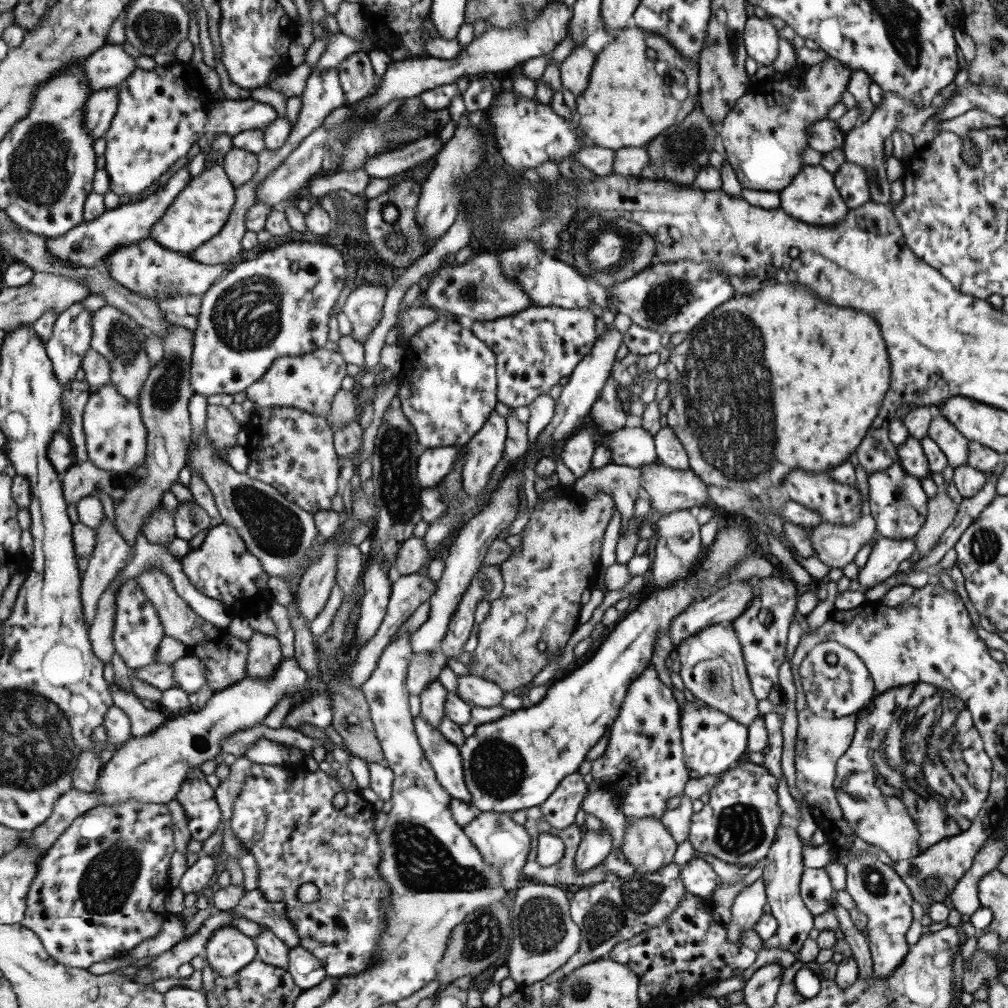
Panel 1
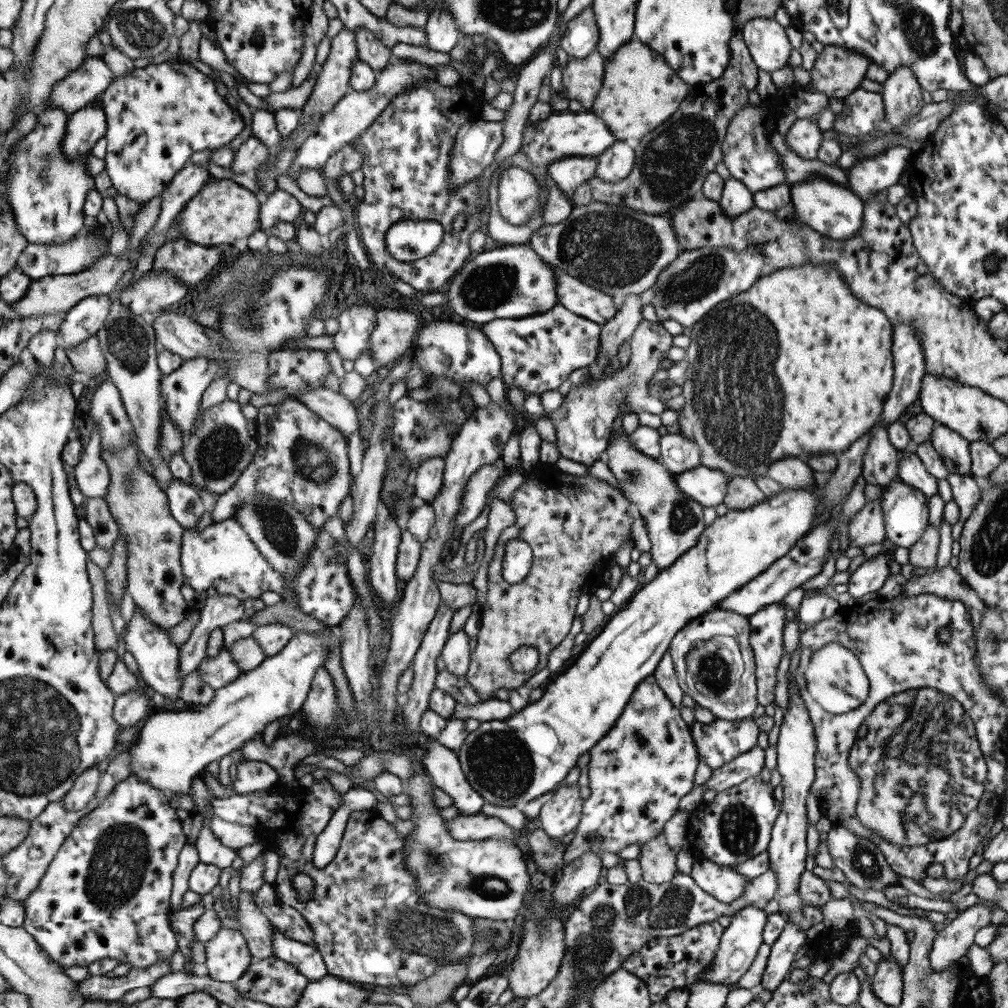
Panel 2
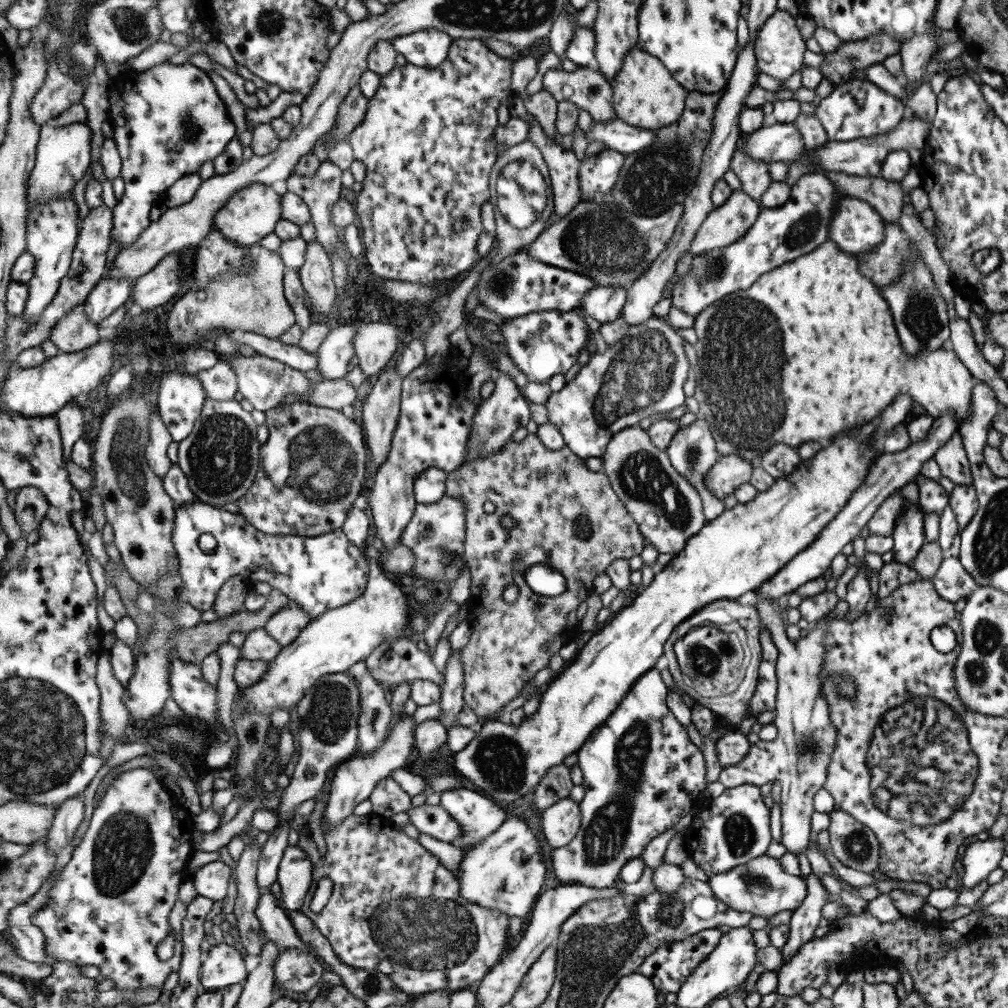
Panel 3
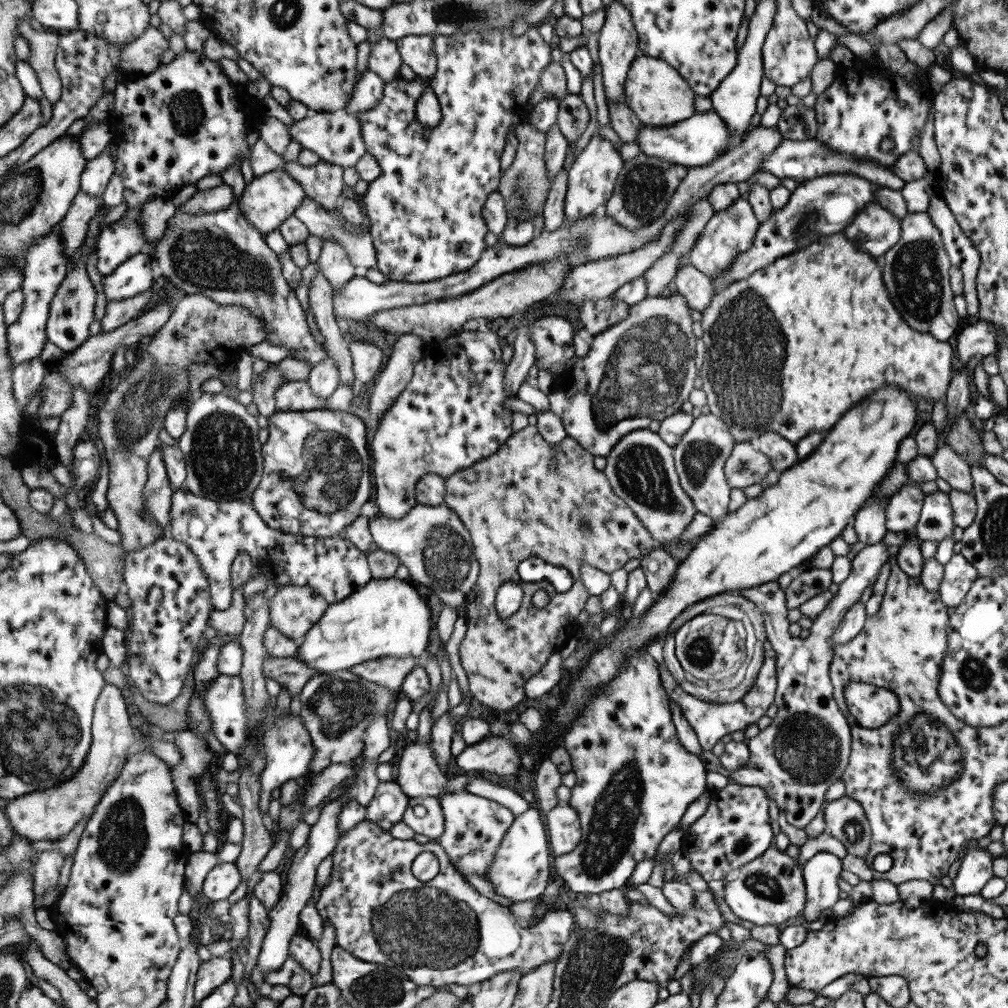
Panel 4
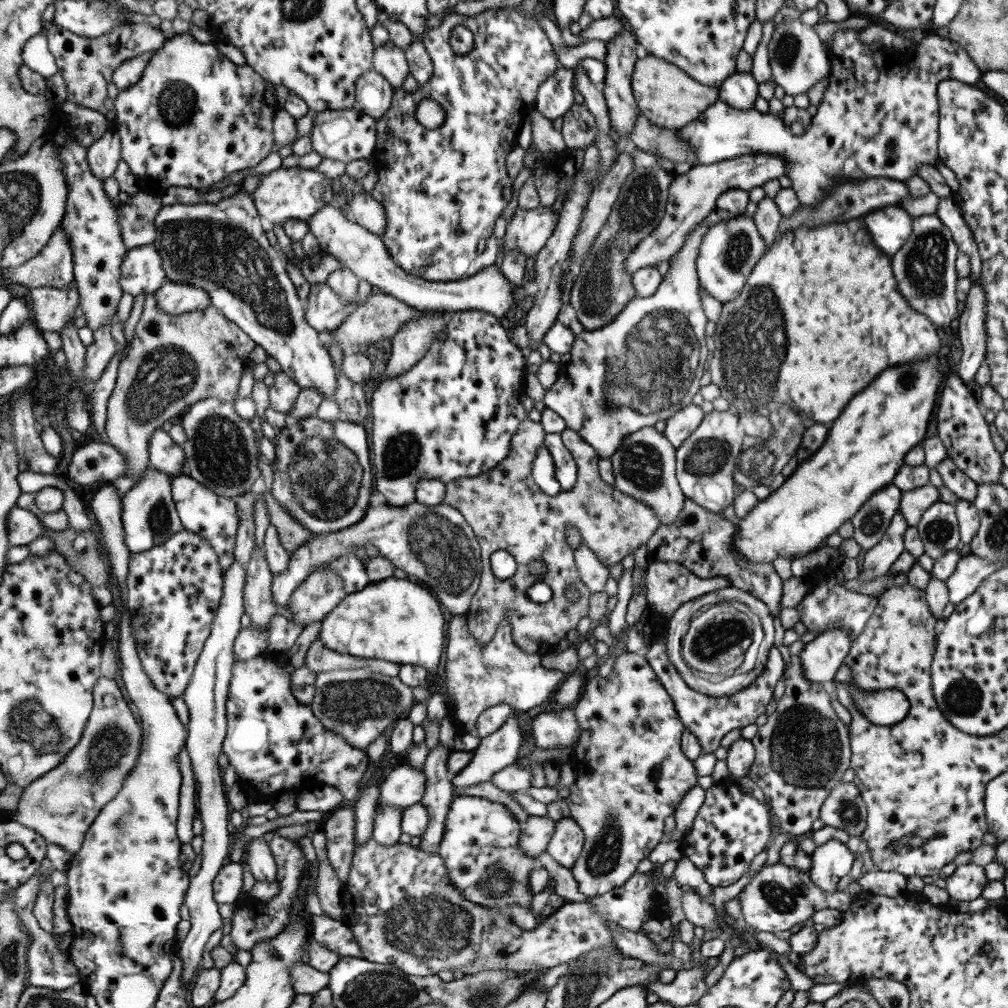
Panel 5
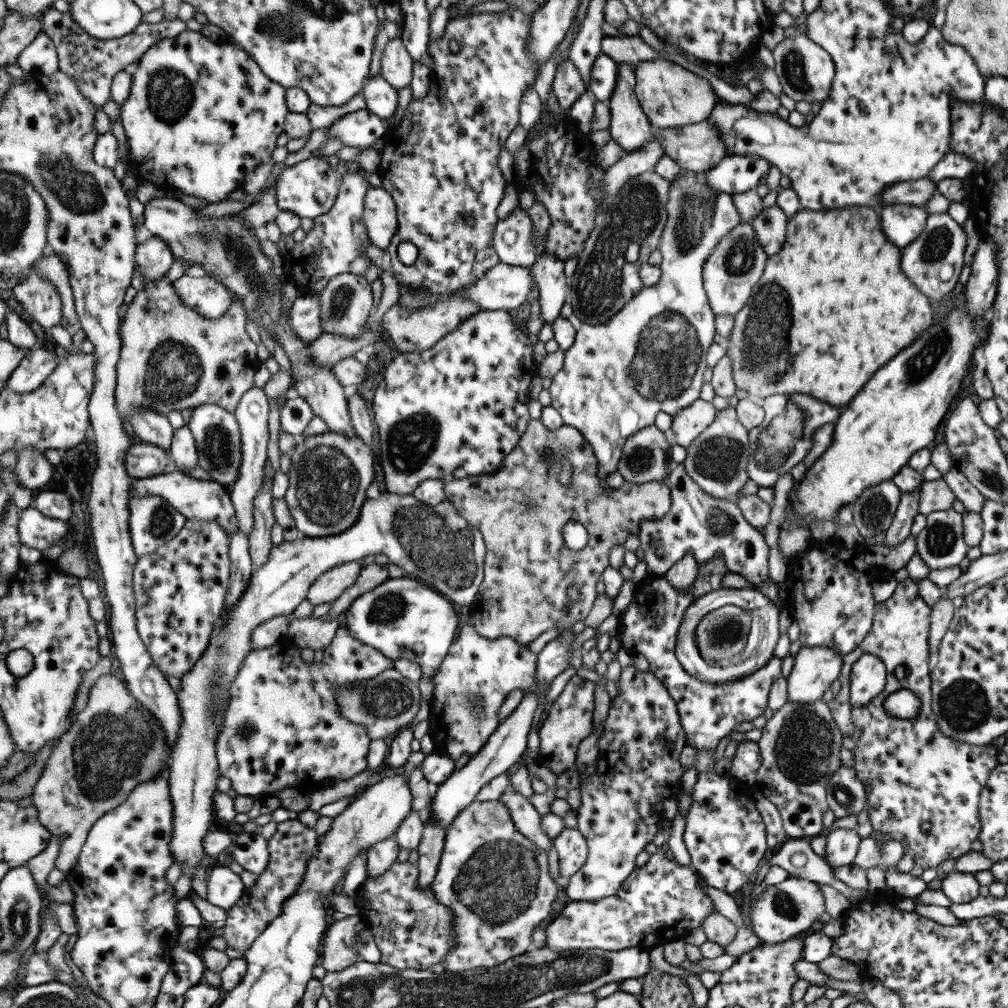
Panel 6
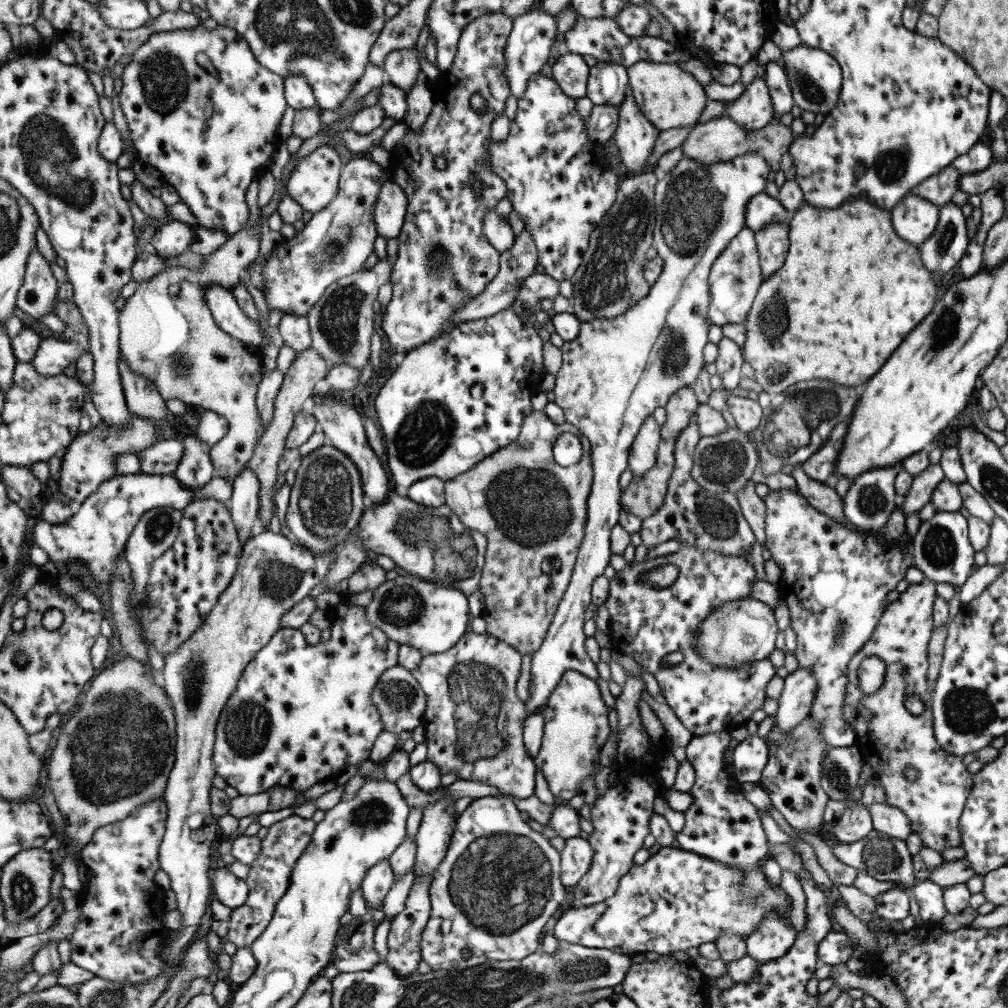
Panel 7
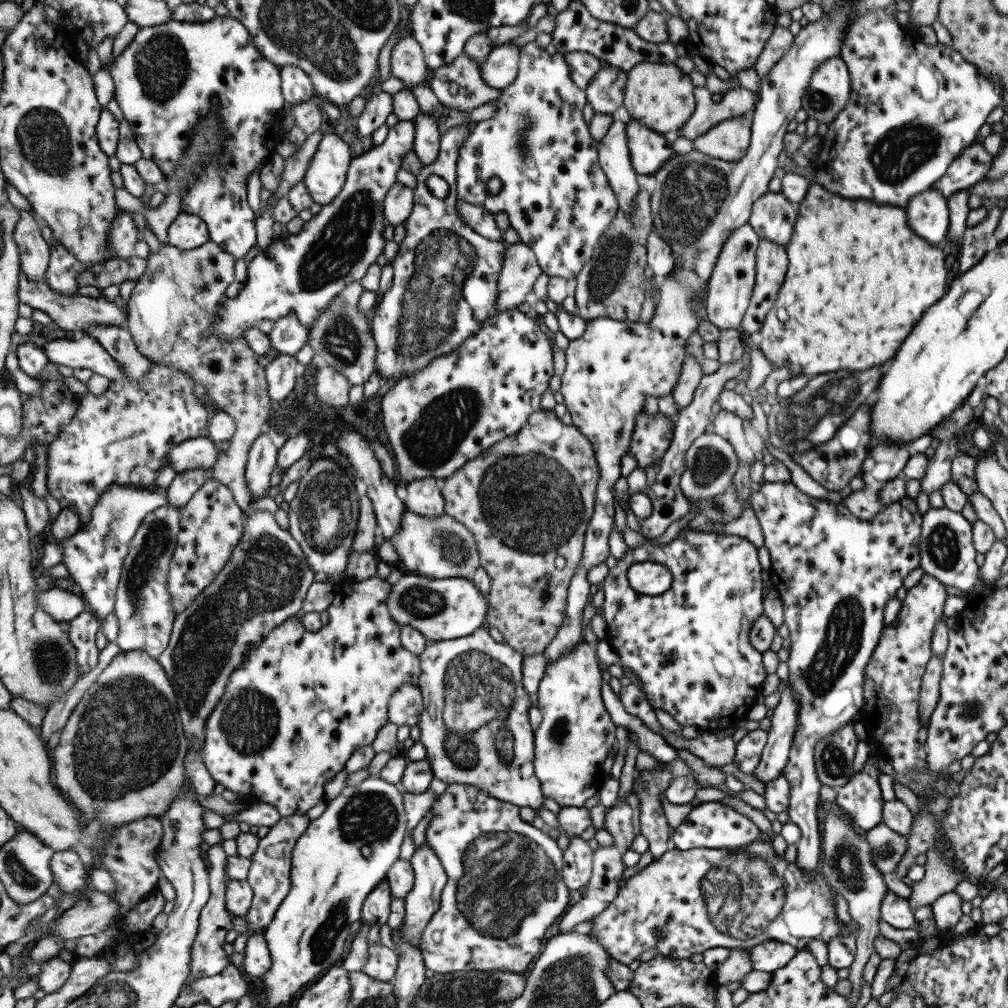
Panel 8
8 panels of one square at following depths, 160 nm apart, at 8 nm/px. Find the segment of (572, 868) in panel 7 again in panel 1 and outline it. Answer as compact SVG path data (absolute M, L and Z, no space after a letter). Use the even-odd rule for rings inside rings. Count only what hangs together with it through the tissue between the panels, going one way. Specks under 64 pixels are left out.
M577 771L566 776L562 780L556 791L548 800L540 805L545 814L545 821L553 828L565 830L575 824L575 816L581 810L582 802L587 794L587 782L583 780L583 775Z

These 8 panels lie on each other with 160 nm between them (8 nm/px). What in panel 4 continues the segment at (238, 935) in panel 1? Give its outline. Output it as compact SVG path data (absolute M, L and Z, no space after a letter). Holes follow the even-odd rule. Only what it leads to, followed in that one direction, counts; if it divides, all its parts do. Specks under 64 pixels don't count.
M211 956L200 966L197 979L196 1000L201 1002L213 994L216 988L225 984L233 976L232 957Z

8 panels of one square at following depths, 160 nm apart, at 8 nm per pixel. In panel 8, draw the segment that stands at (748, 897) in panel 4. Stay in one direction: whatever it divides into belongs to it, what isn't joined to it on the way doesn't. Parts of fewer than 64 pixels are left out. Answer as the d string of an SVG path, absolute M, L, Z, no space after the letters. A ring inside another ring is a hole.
M767 939L755 943L748 951L750 965L755 970L773 972L784 967L796 953L796 948L786 942Z

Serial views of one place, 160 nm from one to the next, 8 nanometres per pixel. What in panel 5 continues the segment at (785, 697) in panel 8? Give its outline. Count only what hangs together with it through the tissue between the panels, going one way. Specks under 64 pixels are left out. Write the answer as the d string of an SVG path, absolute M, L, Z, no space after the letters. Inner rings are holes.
M837 627L815 636L803 645L798 654L803 678L827 688L842 665L849 647L849 629Z

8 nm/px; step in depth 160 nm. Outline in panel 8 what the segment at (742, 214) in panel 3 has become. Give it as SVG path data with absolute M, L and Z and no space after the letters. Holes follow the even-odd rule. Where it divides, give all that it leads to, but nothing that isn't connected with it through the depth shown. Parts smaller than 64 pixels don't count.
M747 222L727 237L719 251L719 256L706 283L704 306L706 320L718 329L739 329L754 287L755 251L759 239Z

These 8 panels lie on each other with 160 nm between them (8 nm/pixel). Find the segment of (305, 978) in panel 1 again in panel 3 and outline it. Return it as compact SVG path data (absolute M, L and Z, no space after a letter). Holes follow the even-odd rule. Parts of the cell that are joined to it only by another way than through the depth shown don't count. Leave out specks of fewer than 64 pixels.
M270 887L263 891L256 913L262 922L263 930L266 930L267 937L276 942L281 952L307 947L286 909L278 906L277 897L272 893Z

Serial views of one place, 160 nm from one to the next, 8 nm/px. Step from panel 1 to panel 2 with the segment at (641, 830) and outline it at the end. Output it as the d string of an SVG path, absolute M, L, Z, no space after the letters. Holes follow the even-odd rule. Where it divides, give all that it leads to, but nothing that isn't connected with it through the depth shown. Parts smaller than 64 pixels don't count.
M660 834L639 845L638 860L641 876L650 883L668 881L676 870L676 854L667 846L664 837Z

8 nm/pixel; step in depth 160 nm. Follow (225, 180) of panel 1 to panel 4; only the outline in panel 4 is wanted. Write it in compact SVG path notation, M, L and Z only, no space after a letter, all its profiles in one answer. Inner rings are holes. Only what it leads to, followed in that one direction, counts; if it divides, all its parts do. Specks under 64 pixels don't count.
M275 170L254 177L246 185L243 200L241 200L241 211L243 211L245 218L255 228L258 228L261 234L266 236L266 234L276 231L285 220L291 218L297 212L297 208L303 204L303 200L307 200L307 198L309 195L305 193L305 189L297 180L291 178L287 172Z

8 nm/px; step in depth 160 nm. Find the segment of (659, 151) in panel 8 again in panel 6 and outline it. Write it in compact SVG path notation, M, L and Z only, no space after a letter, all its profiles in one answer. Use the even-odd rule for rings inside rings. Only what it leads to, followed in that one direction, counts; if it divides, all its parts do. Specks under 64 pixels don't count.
M618 63L617 84L609 96L609 136L625 153L636 151L652 140L653 128L634 94L633 66Z

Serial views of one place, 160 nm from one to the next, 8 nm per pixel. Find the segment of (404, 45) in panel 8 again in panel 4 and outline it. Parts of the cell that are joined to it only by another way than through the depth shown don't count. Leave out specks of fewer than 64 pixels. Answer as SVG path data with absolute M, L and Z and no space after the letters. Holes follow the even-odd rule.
M383 37L371 44L367 69L379 74L386 84L400 78L401 64L404 61L396 40Z

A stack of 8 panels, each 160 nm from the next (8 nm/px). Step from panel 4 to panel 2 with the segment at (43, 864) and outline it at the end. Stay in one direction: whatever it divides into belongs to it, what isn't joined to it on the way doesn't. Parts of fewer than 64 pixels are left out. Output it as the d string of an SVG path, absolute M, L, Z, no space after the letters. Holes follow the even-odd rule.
M91 767L76 780L74 787L64 798L68 811L83 810L98 793L107 767Z

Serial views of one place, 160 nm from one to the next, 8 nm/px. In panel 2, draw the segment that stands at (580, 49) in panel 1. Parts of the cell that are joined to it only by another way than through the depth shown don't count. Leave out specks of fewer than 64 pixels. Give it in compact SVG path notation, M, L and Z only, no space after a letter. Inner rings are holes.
M599 50L593 51L587 58L570 58L567 68L562 70L561 93L570 100L581 103L583 111L592 112L597 96L601 92L604 60Z

